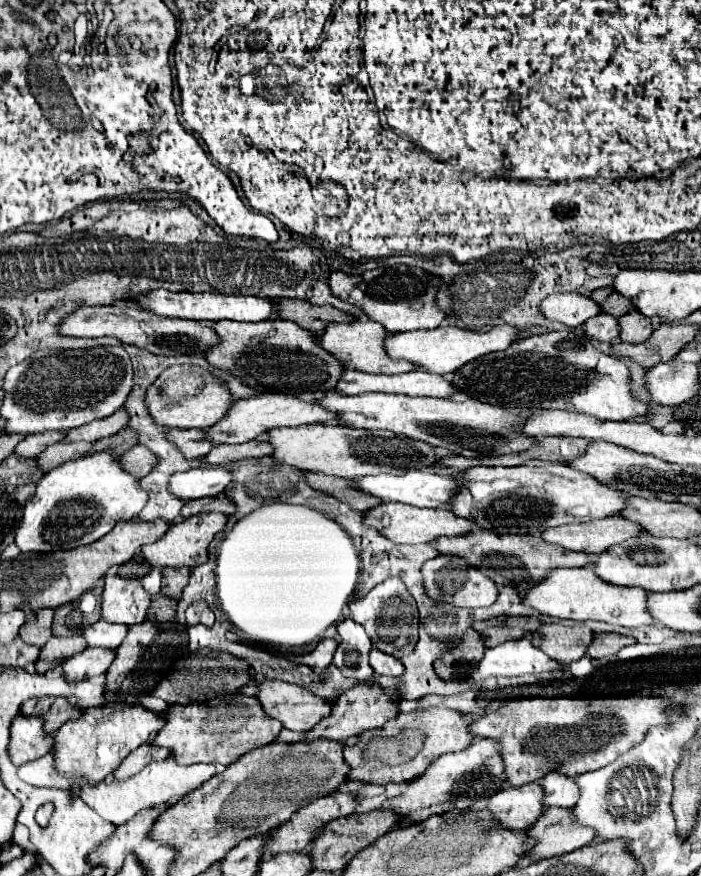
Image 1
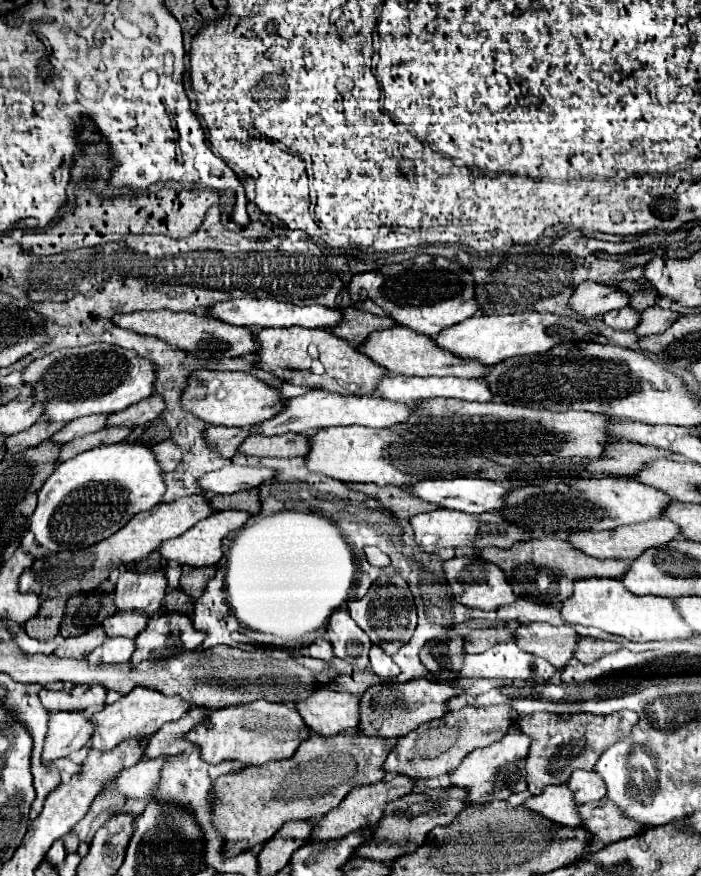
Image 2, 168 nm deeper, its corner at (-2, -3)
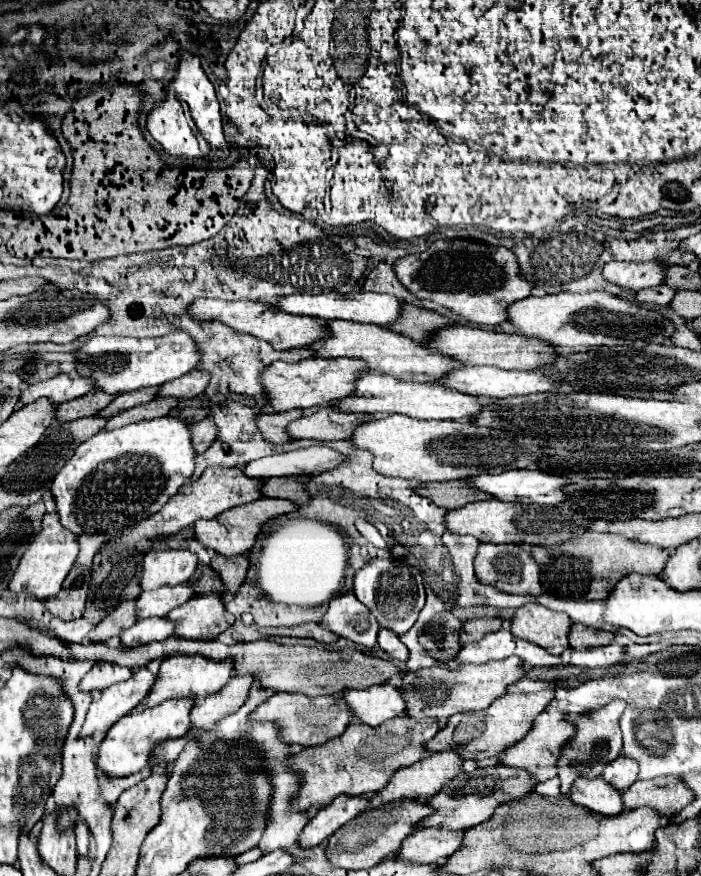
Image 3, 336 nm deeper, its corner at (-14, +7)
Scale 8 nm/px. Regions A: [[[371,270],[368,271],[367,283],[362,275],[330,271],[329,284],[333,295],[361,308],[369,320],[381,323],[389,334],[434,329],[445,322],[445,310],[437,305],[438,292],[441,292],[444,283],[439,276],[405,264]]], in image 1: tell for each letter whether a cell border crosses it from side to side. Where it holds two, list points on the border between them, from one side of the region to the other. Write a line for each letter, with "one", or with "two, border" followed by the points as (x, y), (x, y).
A: one

